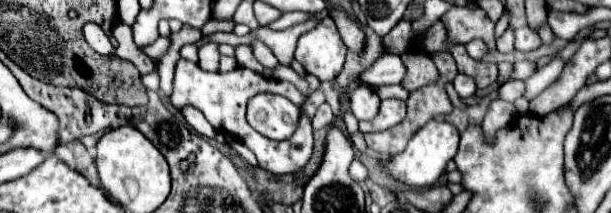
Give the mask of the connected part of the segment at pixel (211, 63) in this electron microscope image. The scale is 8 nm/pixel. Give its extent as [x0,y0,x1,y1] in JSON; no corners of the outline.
[199,43,219,71]

